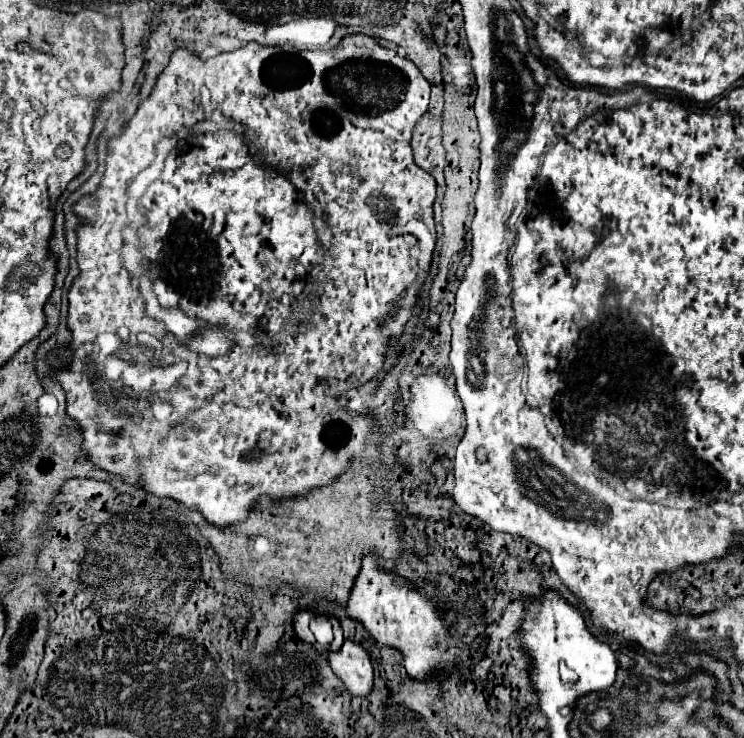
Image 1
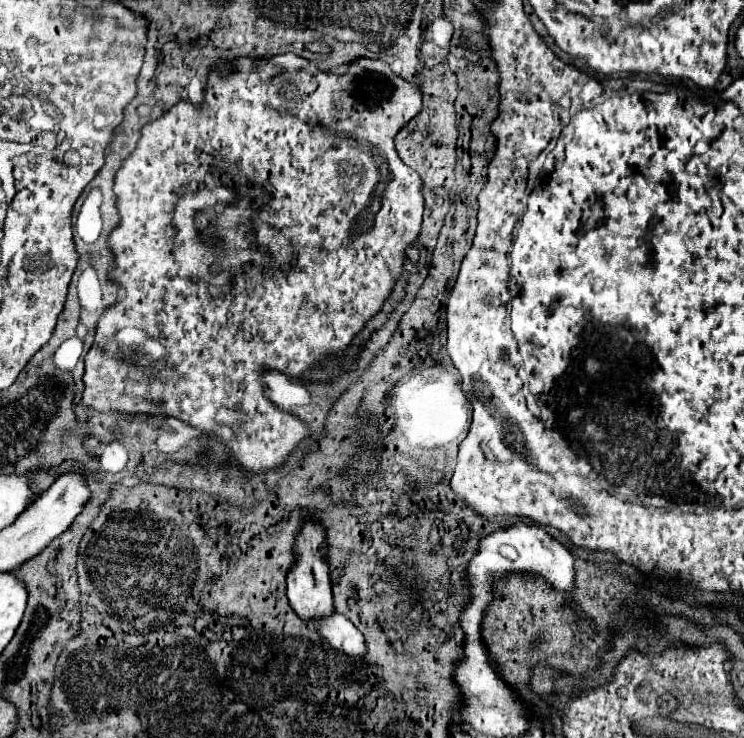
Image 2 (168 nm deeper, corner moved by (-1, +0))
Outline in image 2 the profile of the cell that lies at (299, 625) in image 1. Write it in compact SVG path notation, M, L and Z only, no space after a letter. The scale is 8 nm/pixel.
M306 522L302 526L302 532L296 536L296 546L294 552L298 554L298 562L294 568L288 572L288 600L290 608L302 618L306 624L318 618L328 618L328 614L334 614L334 604L332 604L332 588L330 588L330 578L328 578L328 564L326 558L322 558L322 552L326 548L324 540L324 528L318 522Z

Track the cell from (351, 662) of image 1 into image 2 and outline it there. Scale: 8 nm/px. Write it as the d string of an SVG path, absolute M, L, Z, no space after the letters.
M332 614L330 618L326 618L324 622L312 622L318 630L318 634L336 650L340 650L346 656L354 656L354 658L362 658L366 654L366 642L360 630L356 630L354 624L348 622L346 616L342 614Z

